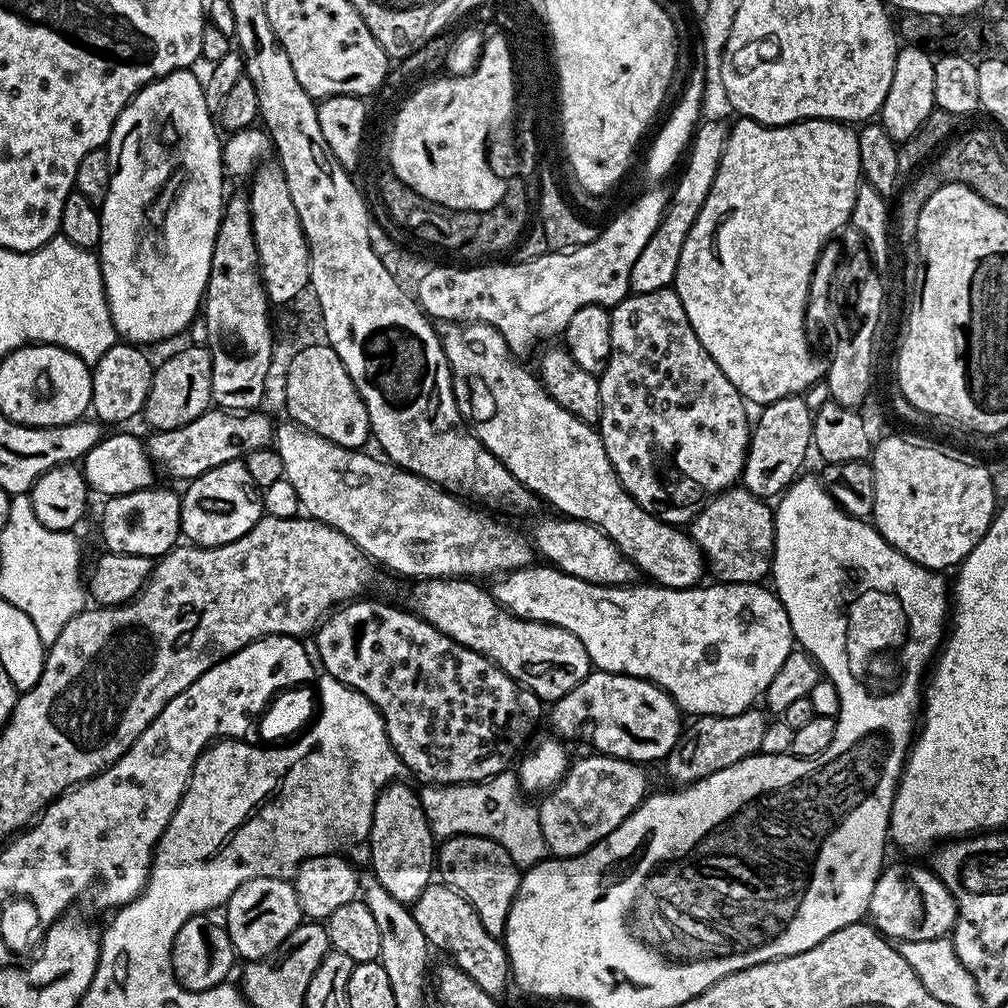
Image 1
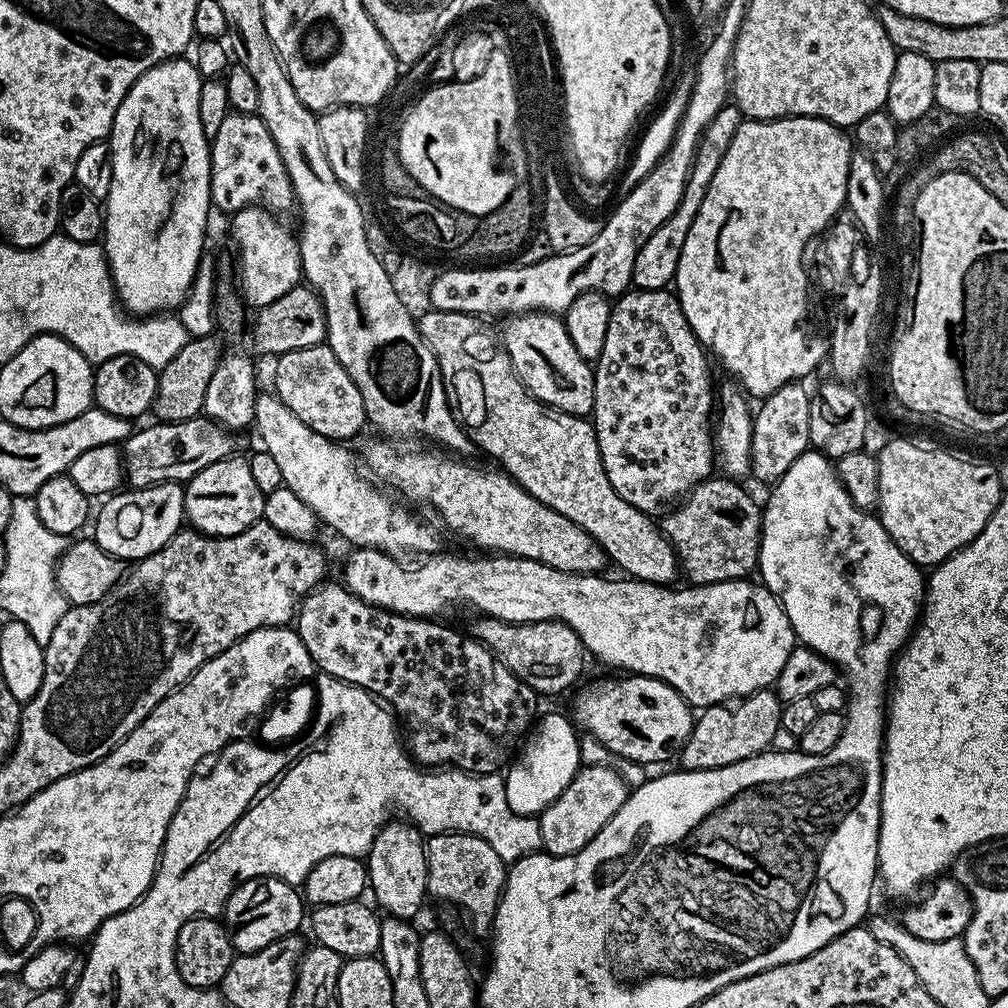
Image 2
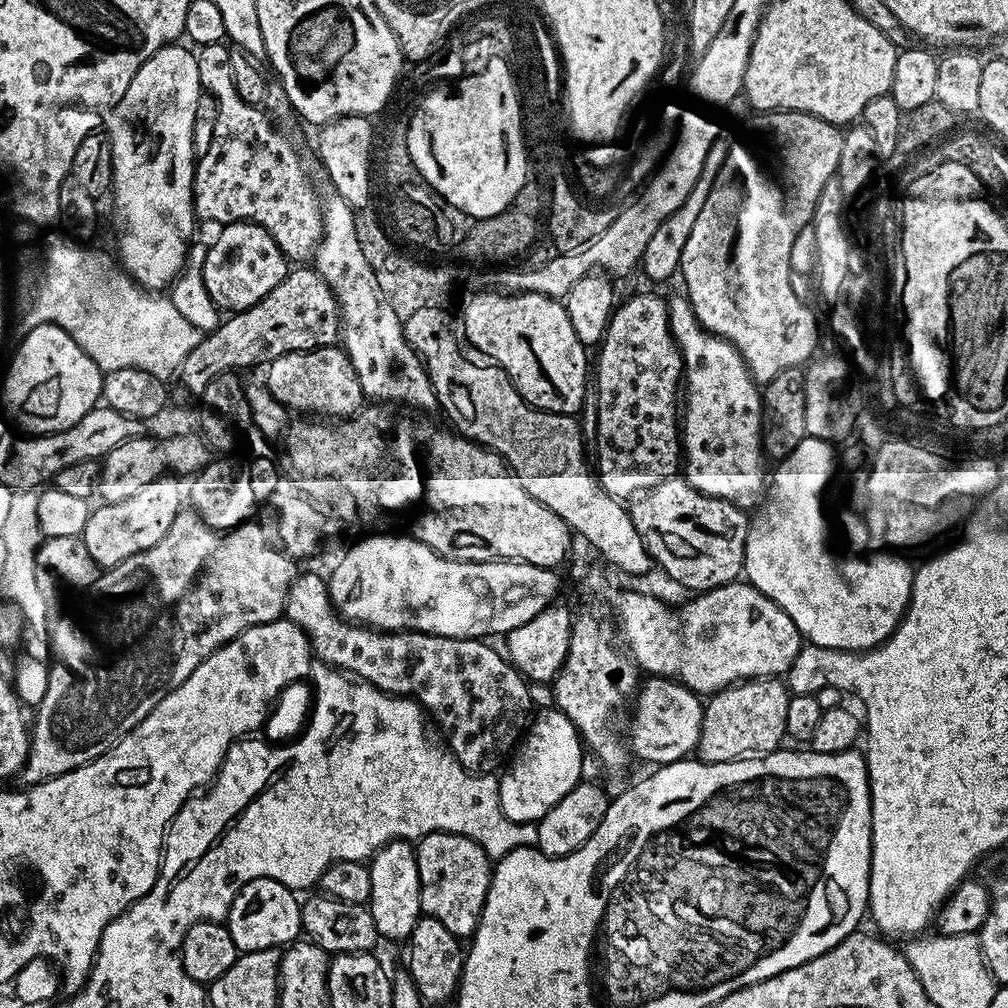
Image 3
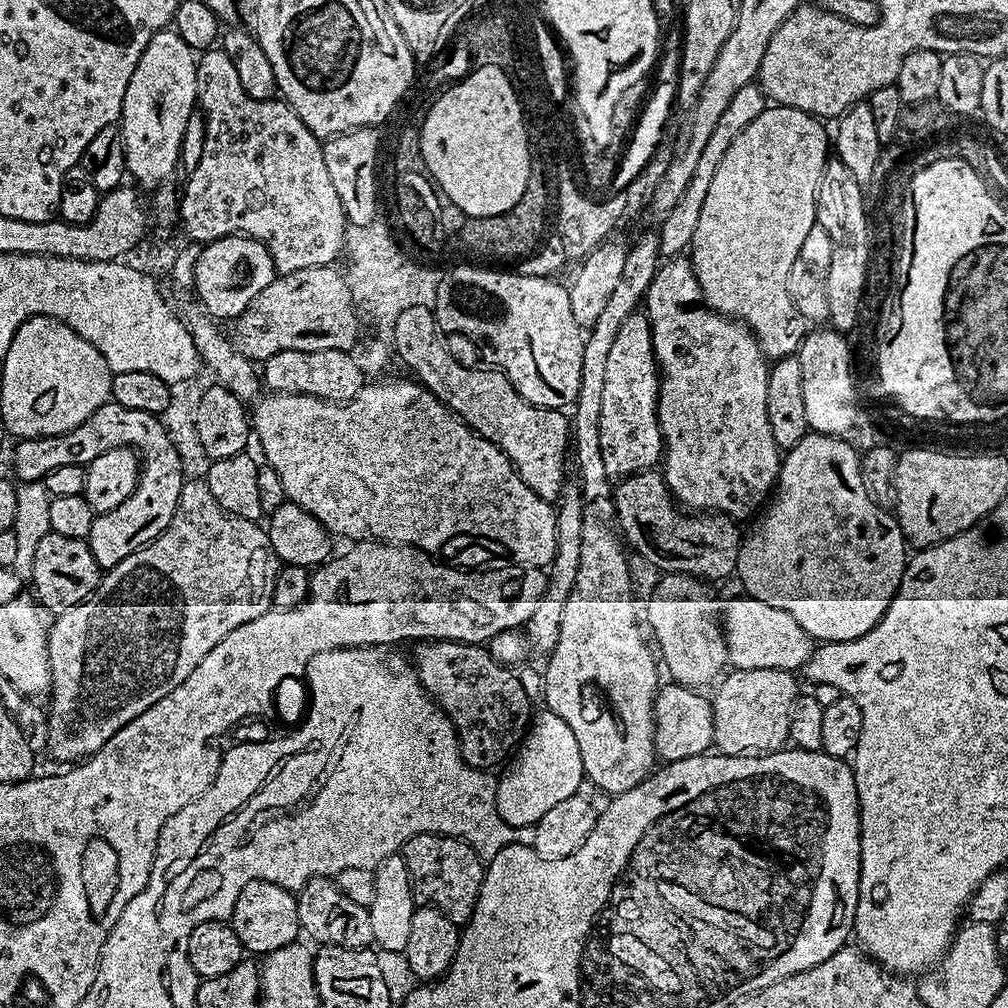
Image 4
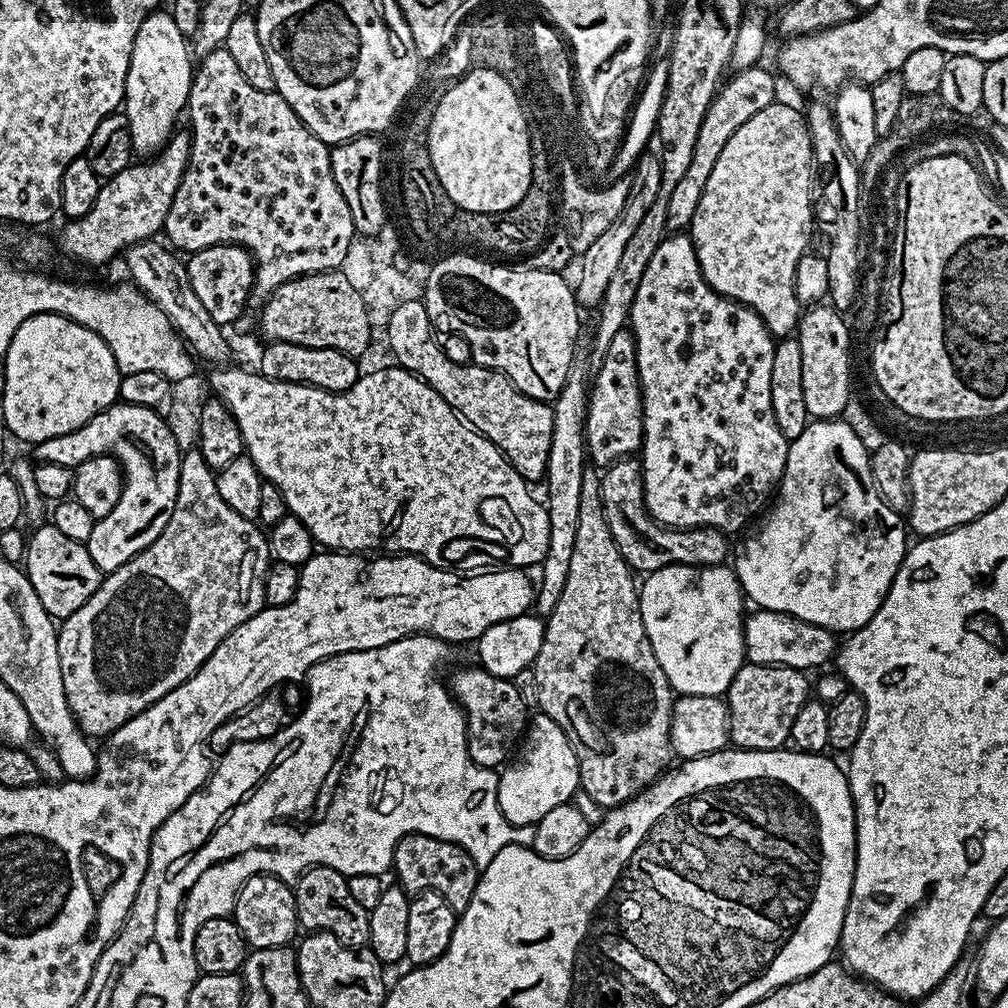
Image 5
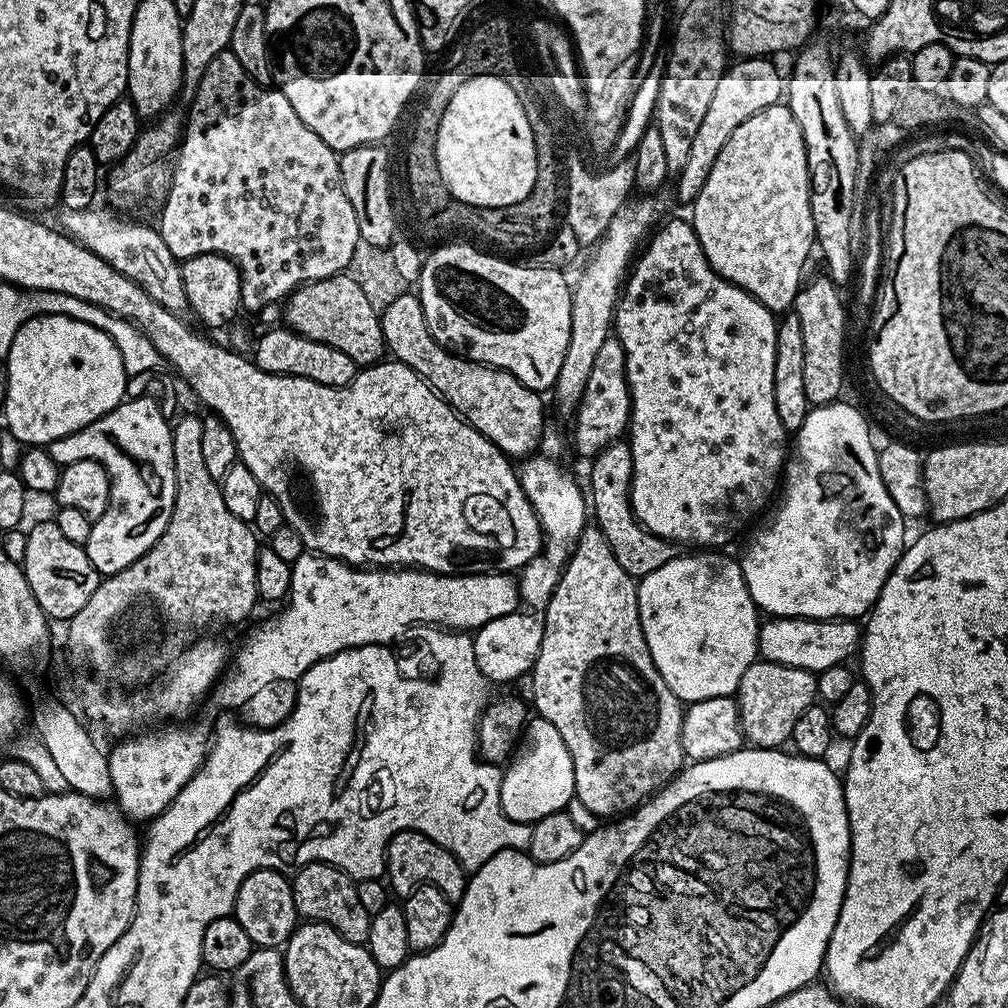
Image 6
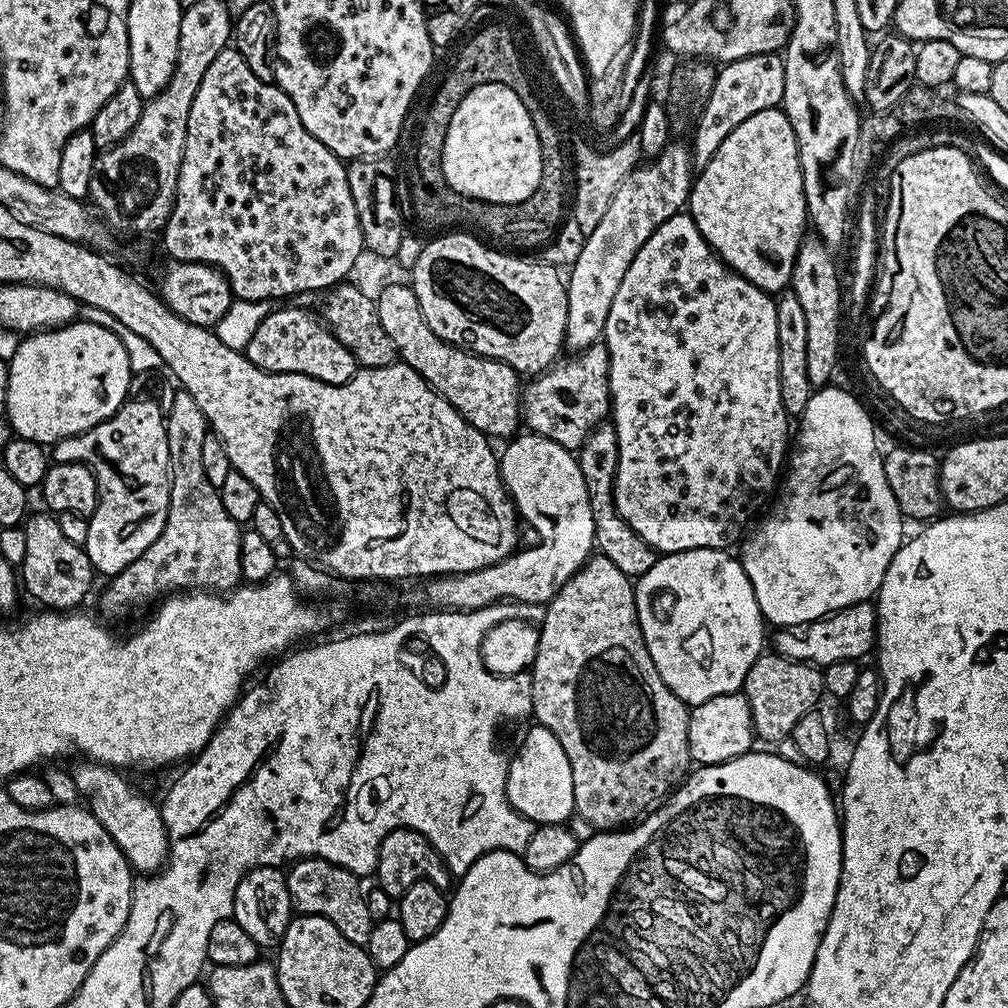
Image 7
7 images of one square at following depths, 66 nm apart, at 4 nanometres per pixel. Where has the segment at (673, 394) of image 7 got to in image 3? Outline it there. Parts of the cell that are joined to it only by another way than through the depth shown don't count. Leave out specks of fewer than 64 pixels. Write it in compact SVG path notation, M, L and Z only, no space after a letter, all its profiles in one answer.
M679 295L668 300L668 321L684 360L682 472L691 488L748 510L766 492L762 392L738 349L707 332L696 320L687 295Z

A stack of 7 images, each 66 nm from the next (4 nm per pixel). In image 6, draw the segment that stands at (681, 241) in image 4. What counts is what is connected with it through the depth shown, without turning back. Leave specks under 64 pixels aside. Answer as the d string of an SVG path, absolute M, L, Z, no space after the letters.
M740 58L731 66L728 66L719 79L718 87L715 88L714 98L711 99L707 113L699 125L698 134L691 142L690 154L687 155L686 166L680 172L676 184L676 196L684 203L684 206L691 205L693 200L698 198L706 178L710 178L710 170L730 134L746 122L746 118L754 118L763 108L769 108L771 104L781 103L786 92L786 80L778 69L772 65L773 61L768 58Z

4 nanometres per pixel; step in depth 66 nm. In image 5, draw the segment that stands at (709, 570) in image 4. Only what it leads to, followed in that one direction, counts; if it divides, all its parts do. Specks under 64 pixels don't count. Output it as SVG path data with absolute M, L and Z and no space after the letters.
M635 459L615 460L603 469L600 489L602 510L606 514L610 534L628 567L637 573L656 572L671 564L689 564L701 568L727 561L729 537L718 529L666 528L652 519L644 504L644 473Z

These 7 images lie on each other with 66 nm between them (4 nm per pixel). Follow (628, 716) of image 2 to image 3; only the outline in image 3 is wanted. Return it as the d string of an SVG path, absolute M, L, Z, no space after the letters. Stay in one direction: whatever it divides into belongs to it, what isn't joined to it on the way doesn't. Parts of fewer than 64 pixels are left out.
M662 676L648 678L645 684L643 681L639 685L634 707L630 712L630 723L626 728L626 743L631 755L635 759L637 756L640 760L649 760L652 766L673 764L691 757L702 730L703 713L701 697L690 691L685 684Z

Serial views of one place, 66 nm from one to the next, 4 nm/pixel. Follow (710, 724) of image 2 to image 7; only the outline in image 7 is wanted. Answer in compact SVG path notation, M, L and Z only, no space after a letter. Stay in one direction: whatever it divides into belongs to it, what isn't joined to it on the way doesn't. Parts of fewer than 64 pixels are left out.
M762 654L746 674L742 694L748 700L752 715L752 731L764 740L784 740L791 737L794 725L802 714L813 711L825 695L824 673L817 665L804 664L785 656Z

